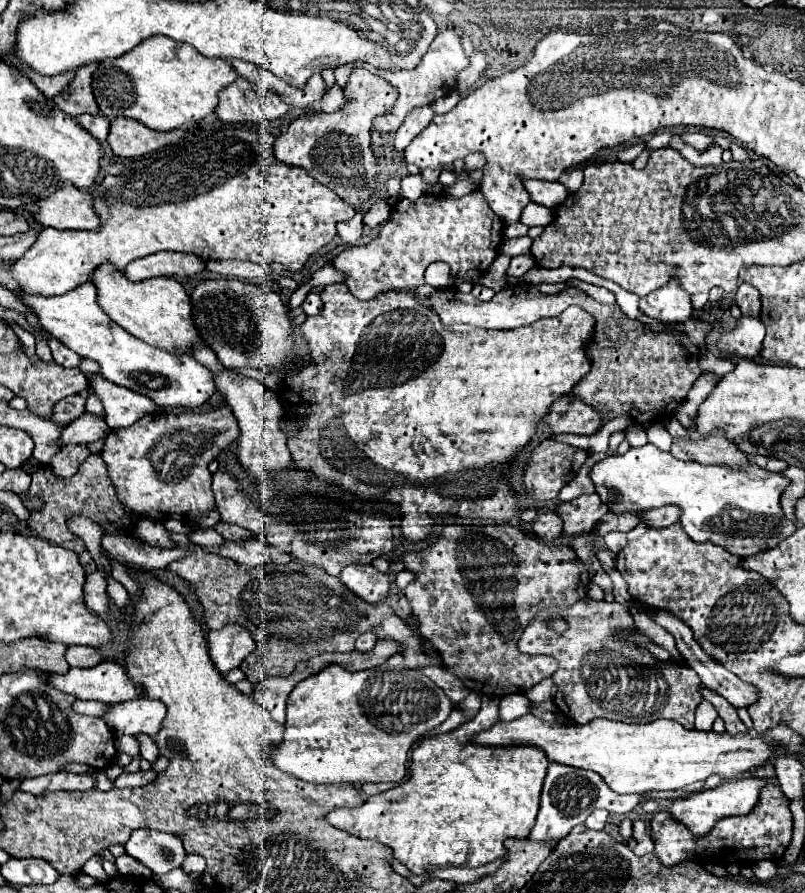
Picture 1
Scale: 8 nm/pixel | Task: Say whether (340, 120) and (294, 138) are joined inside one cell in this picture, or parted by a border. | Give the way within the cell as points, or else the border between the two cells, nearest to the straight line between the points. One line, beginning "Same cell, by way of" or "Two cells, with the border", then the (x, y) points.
Same cell, by way of (298, 125)

